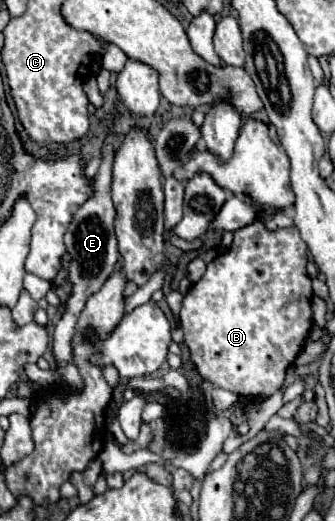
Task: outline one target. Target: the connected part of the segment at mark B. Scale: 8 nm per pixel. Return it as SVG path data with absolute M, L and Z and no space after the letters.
M256 221L234 233L234 243L226 255L208 265L204 277L182 301L184 339L202 379L238 397L268 399L282 387L286 369L298 357L312 329L312 279L306 273L306 263L308 249L296 227L268 231L262 221Z

